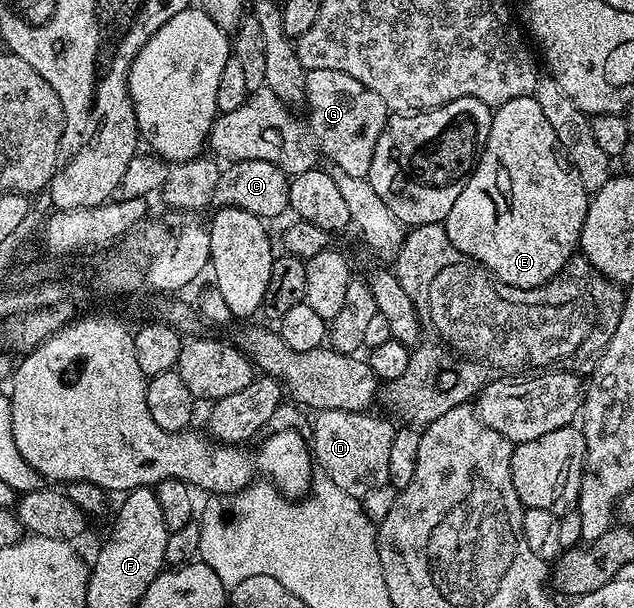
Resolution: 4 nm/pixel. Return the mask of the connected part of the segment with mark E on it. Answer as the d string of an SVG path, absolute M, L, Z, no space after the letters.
M527 95L506 101L493 110L490 137L484 151L442 226L459 251L482 264L500 282L511 287L534 289L549 283L577 254L589 198L582 177L578 177L576 168L564 158L554 129L550 129L550 121L546 121L538 101Z

